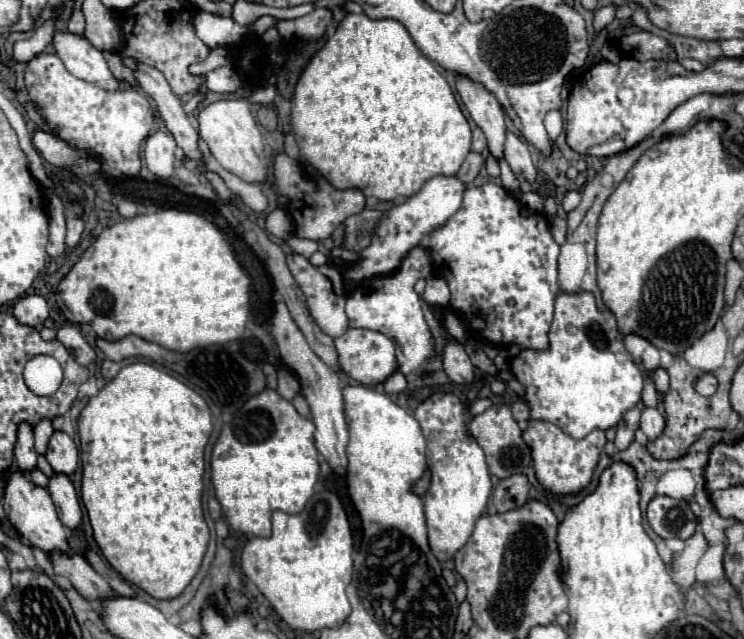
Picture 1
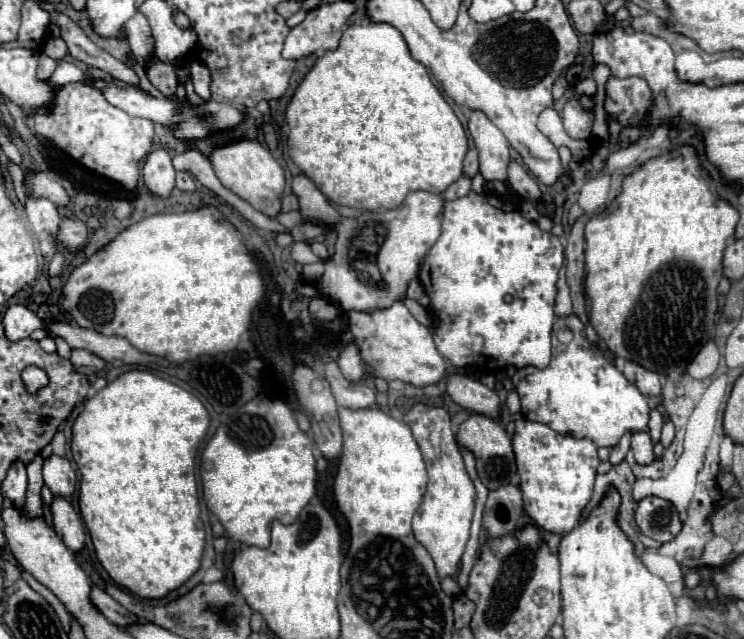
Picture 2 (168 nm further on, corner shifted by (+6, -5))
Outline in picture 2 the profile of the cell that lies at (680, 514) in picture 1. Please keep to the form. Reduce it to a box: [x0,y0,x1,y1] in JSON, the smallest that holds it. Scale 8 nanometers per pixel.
[636,496,682,542]

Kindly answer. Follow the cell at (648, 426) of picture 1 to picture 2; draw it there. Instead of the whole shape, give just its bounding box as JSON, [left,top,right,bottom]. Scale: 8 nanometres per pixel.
[632,432,654,464]

